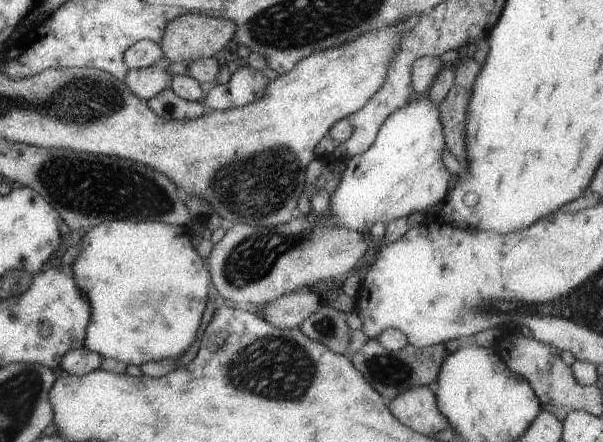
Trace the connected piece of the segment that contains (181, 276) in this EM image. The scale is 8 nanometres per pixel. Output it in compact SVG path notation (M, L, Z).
M110 220L110 222L102 222L94 227L90 227L89 229L84 230L82 234L78 234L77 244L80 246L80 250L78 250L78 256L74 258L74 262L71 264L72 268L72 278L74 278L74 284L78 286L78 291L83 293L83 296L88 300L88 304L90 304L90 320L88 320L88 324L86 326L86 334L84 336L84 347L91 352L96 352L101 358L111 358L117 361L124 362L126 365L139 366L140 364L149 362L149 361L160 361L166 359L170 360L172 356L174 356L174 360L178 360L183 354L185 354L186 350L191 346L194 340L197 338L198 328L201 322L203 311L205 310L205 304L207 300L208 288L211 285L211 279L209 276L209 271L204 268L204 264L202 264L202 259L195 252L194 243L192 241L190 226L188 224L180 224L178 222L178 226L174 226L174 224L168 224L168 222L128 222L128 220Z

